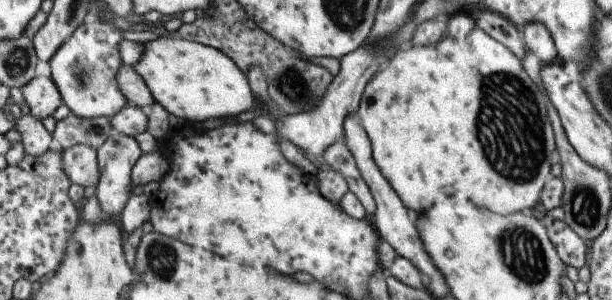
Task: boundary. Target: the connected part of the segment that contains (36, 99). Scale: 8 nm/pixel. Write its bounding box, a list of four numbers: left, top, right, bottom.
[21,76,61,120]

